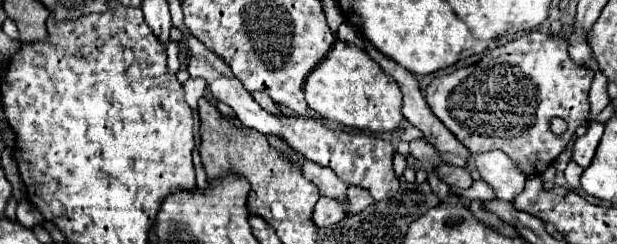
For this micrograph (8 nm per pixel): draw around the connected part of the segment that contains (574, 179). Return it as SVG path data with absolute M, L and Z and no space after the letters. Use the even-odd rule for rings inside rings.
M570 161L568 167L566 167L566 171L564 171L564 177L566 177L568 185L574 187L574 189L578 189L580 187L580 175L582 175L582 169L578 165L574 165L574 161Z

